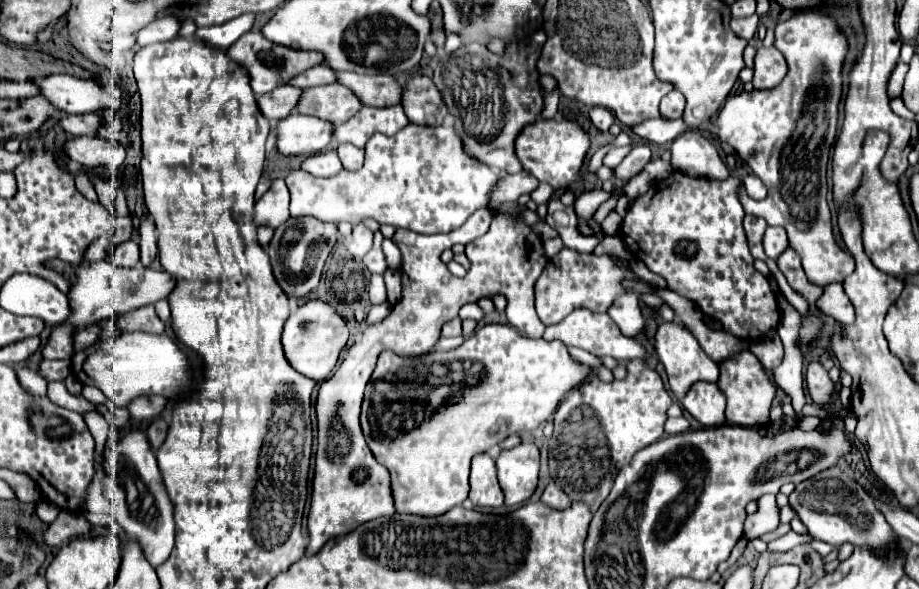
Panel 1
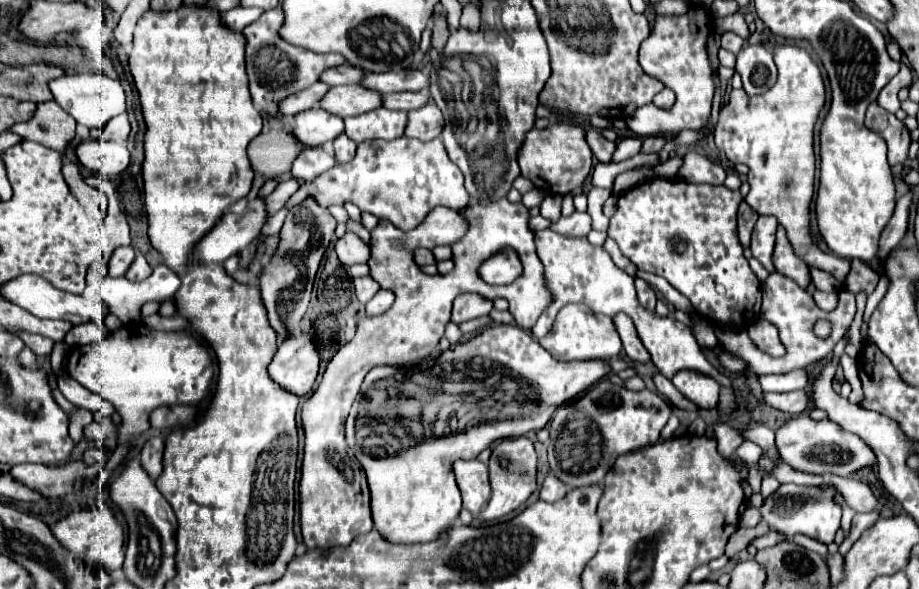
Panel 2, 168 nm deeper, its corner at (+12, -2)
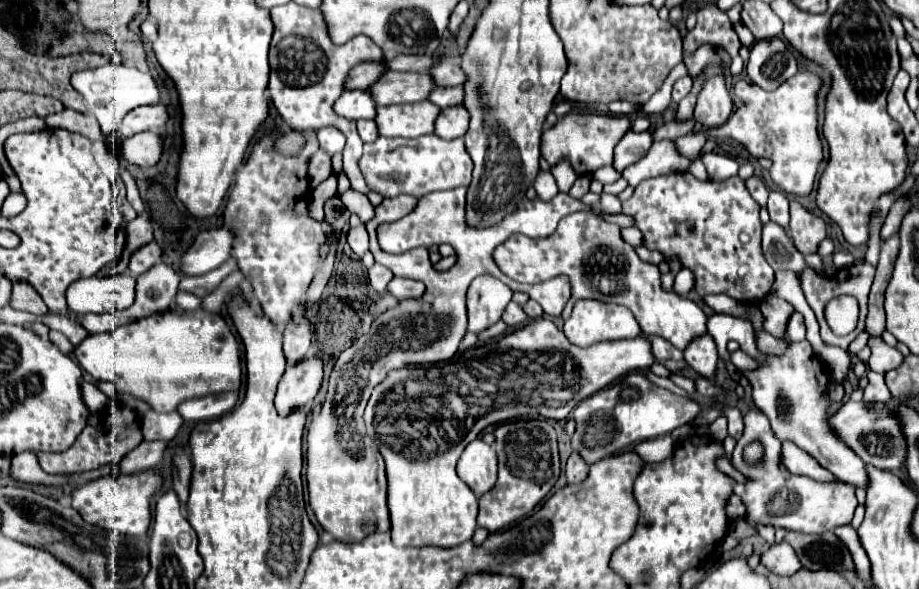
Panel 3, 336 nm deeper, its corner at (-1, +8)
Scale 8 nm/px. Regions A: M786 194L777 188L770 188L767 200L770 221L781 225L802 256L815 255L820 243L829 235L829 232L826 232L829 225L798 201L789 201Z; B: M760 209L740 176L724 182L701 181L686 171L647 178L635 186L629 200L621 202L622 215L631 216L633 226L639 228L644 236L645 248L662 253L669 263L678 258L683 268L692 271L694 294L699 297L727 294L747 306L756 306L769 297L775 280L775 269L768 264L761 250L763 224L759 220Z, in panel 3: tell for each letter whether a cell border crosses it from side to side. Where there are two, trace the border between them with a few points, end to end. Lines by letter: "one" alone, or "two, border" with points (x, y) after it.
A: two, border (789, 201), (788, 217), (788, 233)
B: one

